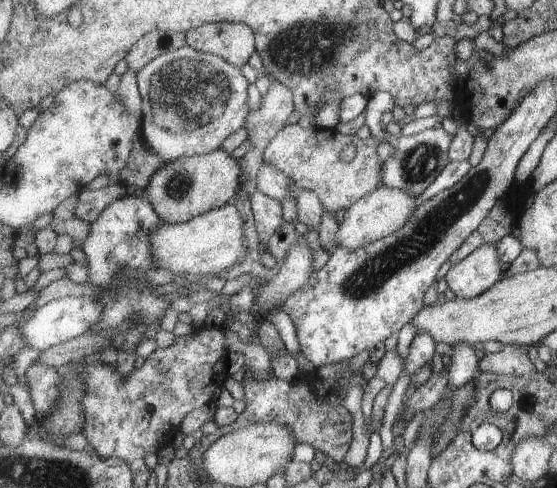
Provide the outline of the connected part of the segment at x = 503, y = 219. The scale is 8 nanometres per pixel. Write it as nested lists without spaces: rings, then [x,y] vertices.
[[[529,179],[525,184],[519,184],[517,181],[513,182],[508,194],[501,197],[501,200],[497,202],[497,206],[489,212],[489,216],[484,220],[484,223],[451,256],[449,260],[451,266],[460,263],[461,260],[473,254],[480,246],[497,244],[506,236],[516,233],[520,211],[525,206],[529,196],[535,196],[533,180]]]

